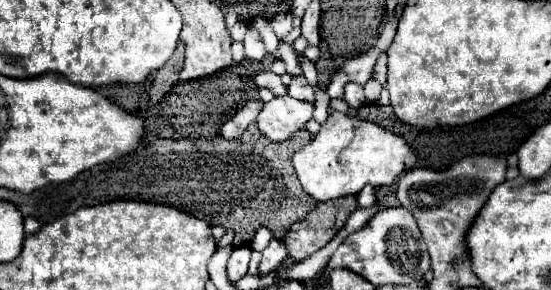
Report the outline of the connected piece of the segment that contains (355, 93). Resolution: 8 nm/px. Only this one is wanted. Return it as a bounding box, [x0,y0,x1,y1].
[343,84,365,108]

